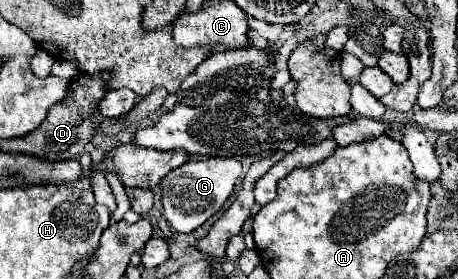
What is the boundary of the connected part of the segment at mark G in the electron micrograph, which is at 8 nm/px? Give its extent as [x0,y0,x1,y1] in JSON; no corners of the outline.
[161,157,241,233]

